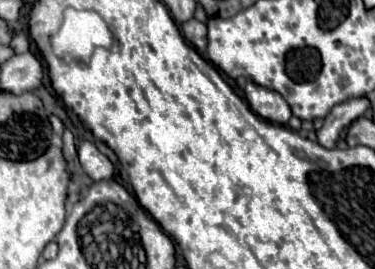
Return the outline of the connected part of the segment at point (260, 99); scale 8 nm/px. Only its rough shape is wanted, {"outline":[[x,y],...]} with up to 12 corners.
{"outline":[[247,83],[245,97],[259,117],[287,125],[291,109],[277,91]]}

